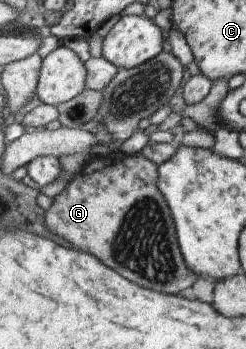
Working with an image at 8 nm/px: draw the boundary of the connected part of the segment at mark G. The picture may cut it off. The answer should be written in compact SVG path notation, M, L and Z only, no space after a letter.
M110 152L106 156L92 156L87 164L71 178L62 192L52 198L52 205L44 212L44 225L52 234L62 236L68 244L78 246L84 252L96 256L108 268L114 268L126 280L166 294L178 294L184 288L192 286L194 278L184 265L178 252L174 224L168 212L164 196L157 188L156 164L138 154L124 155L120 152Z

